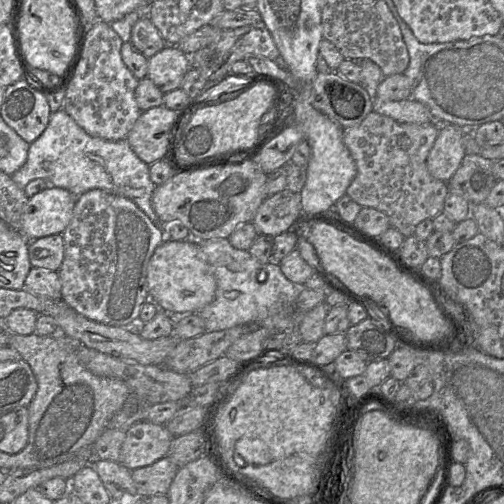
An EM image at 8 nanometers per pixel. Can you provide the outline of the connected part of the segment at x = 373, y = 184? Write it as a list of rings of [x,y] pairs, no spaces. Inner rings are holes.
[[[371,111],[355,127],[343,129],[343,142],[353,157],[357,173],[346,190],[346,194],[361,207],[377,209],[387,215],[391,227],[396,228],[405,238],[414,235],[416,226],[443,213],[444,203],[449,192],[448,184],[431,176],[426,160],[439,133],[437,123],[401,123],[389,116]]]

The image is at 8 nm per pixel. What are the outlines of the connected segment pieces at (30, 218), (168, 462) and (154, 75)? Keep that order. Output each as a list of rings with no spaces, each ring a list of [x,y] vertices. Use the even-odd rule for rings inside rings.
[[[47,188],[28,199],[21,217],[21,234],[33,241],[62,234],[73,217],[76,197],[68,190]]]
[[[167,455],[149,466],[137,468],[131,475],[143,498],[167,494],[179,467]]]
[[[166,45],[148,59],[147,77],[165,94],[180,88],[189,68],[189,55],[175,45]]]

